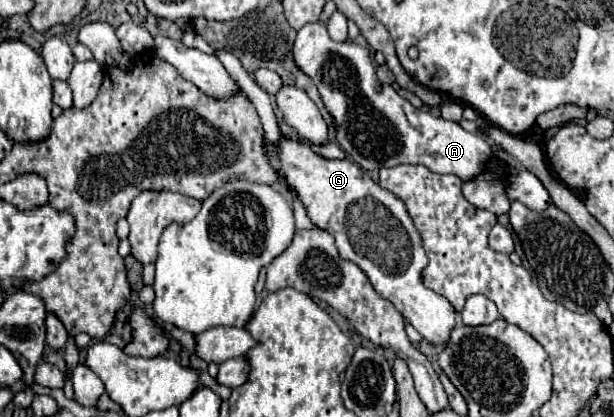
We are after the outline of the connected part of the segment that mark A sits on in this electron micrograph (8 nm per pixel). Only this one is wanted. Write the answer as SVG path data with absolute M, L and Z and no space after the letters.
M322 22L298 30L292 54L296 66L314 80L324 106L334 116L340 148L362 170L422 164L436 174L454 174L468 182L482 174L494 158L496 148L484 136L414 108L390 84L378 82L370 52L350 40L334 42Z

